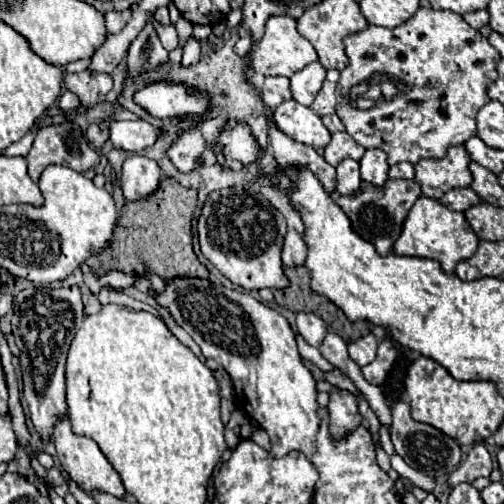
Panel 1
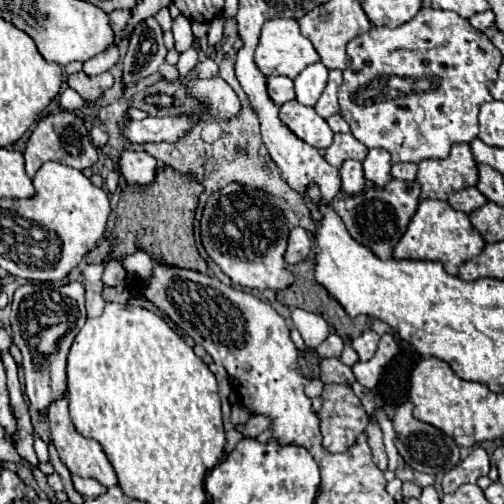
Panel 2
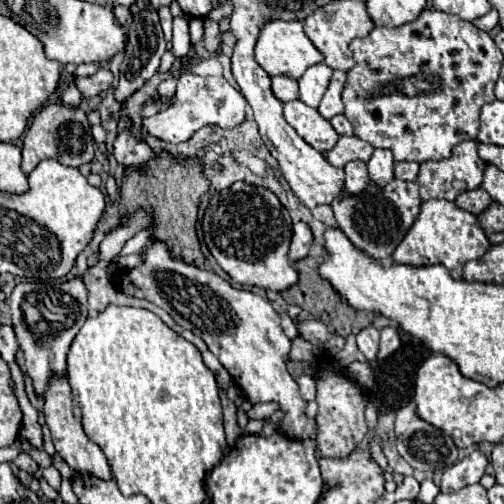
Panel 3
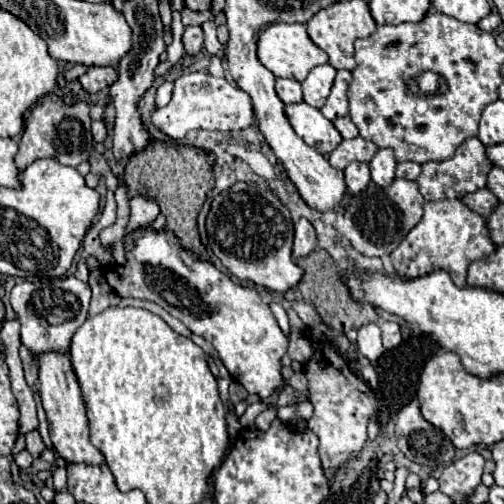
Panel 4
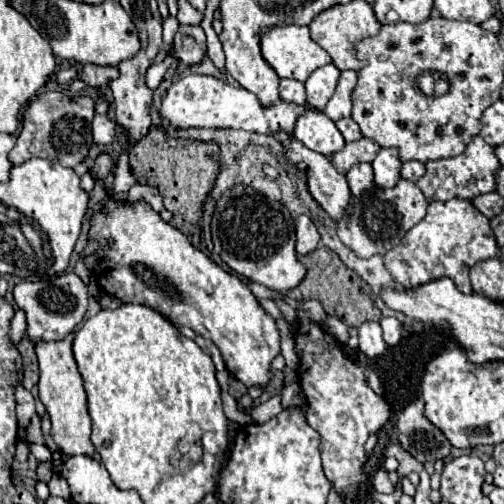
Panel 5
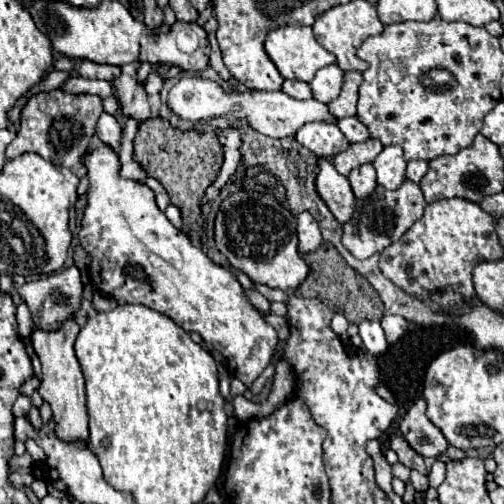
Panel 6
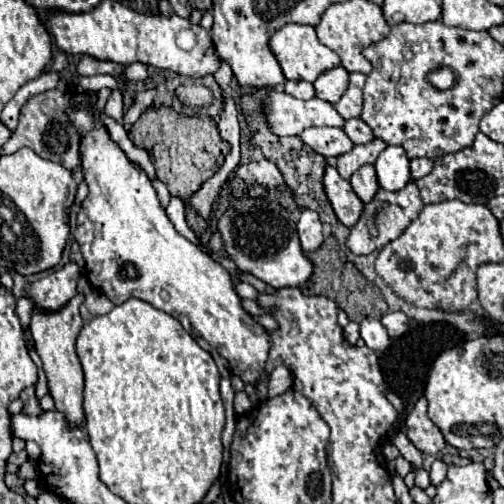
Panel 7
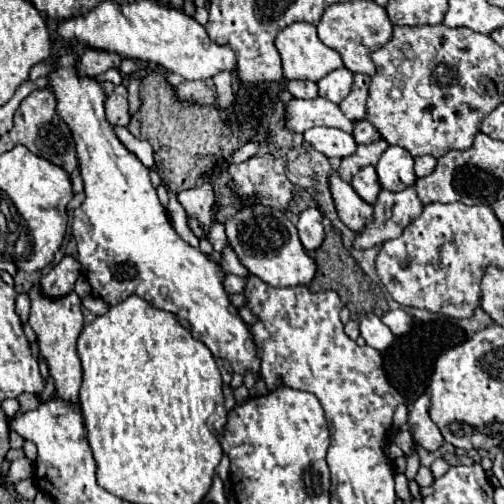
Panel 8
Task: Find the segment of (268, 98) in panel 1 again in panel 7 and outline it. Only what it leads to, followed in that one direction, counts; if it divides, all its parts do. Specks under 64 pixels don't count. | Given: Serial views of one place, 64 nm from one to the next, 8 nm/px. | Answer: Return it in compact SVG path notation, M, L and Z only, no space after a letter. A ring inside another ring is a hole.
M296 80L296 82L286 82L284 86L284 92L294 96L294 98L302 98L302 100L308 100L314 96L314 86L310 82L302 82L302 80Z

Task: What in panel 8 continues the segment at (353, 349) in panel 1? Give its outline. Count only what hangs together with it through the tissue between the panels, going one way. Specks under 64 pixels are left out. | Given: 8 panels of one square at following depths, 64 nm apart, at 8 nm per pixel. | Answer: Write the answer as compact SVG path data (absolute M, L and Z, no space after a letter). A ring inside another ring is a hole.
M366 314L362 318L360 334L362 334L362 338L366 340L368 346L372 346L380 352L384 352L394 340L394 334L390 332L390 328L386 324L382 324L382 320L376 314Z

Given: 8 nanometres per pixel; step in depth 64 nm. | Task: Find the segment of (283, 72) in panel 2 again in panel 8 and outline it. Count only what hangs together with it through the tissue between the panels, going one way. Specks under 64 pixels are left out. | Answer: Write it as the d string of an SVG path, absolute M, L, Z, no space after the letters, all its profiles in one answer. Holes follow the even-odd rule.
M294 22L294 24L286 26L284 30L278 32L274 44L276 44L278 52L280 52L284 76L288 80L312 80L312 82L318 82L328 72L344 66L340 54L336 50L328 48L326 44L322 44L318 34L316 34L316 26L308 24L308 22Z

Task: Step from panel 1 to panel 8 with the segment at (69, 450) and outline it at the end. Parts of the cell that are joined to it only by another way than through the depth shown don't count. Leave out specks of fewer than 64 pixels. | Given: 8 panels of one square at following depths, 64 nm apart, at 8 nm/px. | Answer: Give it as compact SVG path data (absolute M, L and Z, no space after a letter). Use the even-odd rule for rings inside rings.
M34 286L30 290L30 302L32 302L30 326L36 332L40 356L46 360L50 376L54 380L56 396L72 406L78 406L80 384L82 384L82 366L80 366L80 358L76 354L76 340L84 328L82 301L76 292L70 292L68 296L60 298L60 300L52 300L52 298L42 296L38 286Z

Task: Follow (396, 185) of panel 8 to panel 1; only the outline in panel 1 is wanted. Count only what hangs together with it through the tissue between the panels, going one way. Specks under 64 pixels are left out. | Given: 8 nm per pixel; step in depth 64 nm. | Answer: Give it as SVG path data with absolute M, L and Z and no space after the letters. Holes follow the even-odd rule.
M380 148L364 152L360 160L360 178L374 186L382 186L386 182L388 162L386 162L386 154Z

